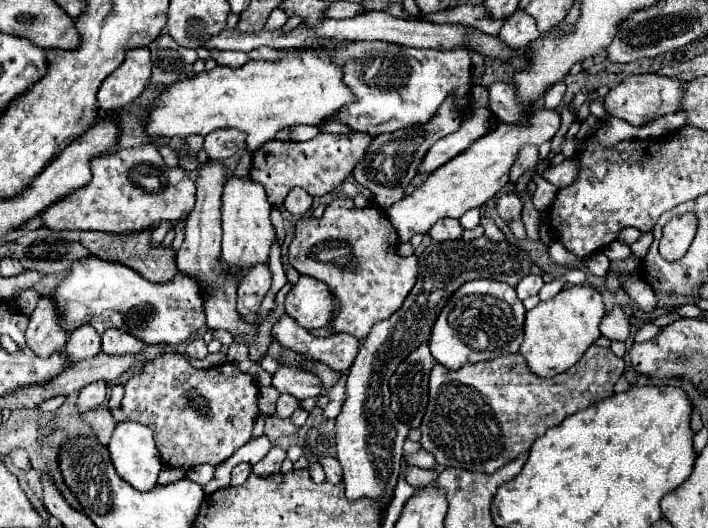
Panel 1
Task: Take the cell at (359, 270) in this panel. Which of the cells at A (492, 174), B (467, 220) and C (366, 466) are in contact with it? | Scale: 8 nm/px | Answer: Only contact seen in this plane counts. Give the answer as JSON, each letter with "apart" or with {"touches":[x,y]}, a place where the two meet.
{"A":{"touches":[393,226]},"B":"apart","C":{"touches":[400,306]}}

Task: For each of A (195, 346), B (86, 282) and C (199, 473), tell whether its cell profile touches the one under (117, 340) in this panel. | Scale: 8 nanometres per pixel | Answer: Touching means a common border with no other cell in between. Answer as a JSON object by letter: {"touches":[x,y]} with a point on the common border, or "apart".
{"A":"apart","B":{"touches":[124,331]},"C":"apart"}

